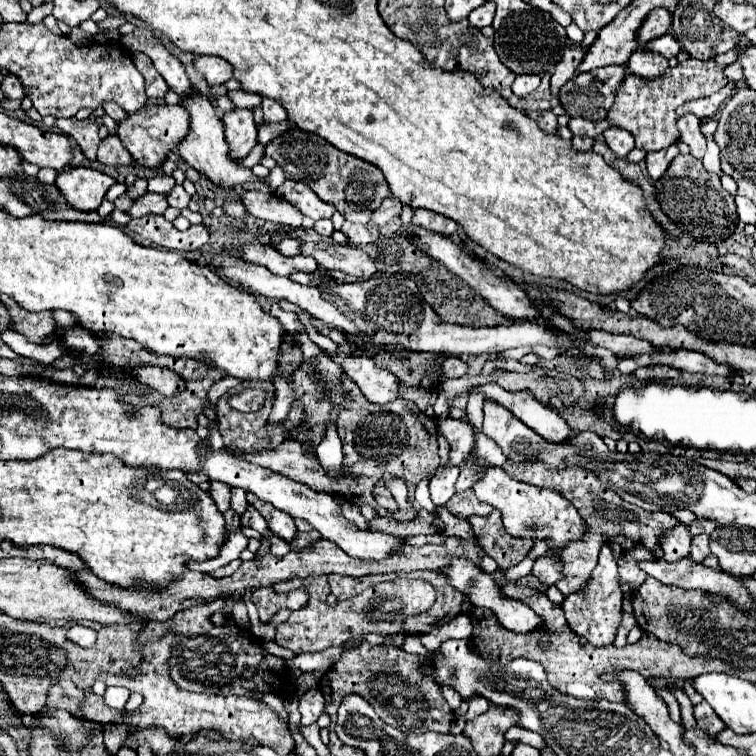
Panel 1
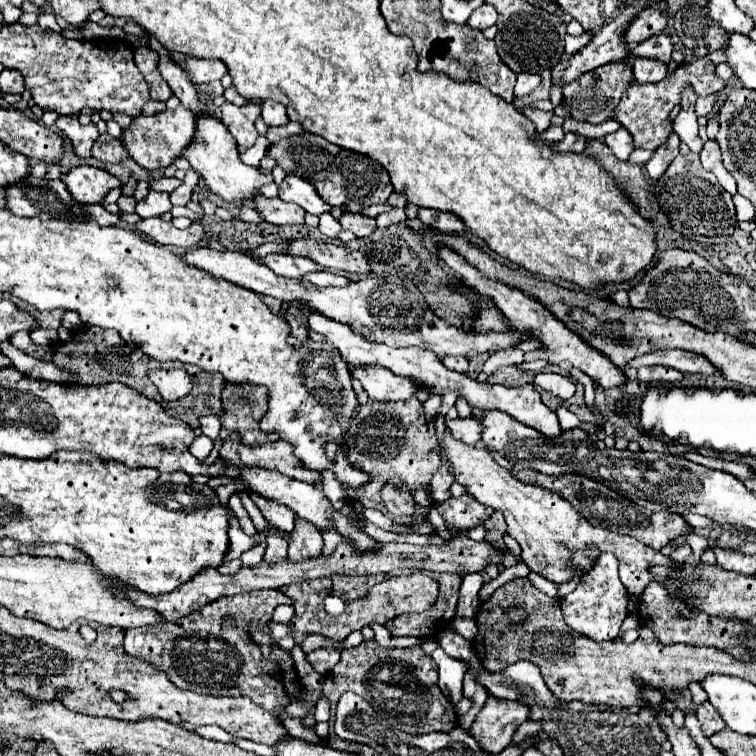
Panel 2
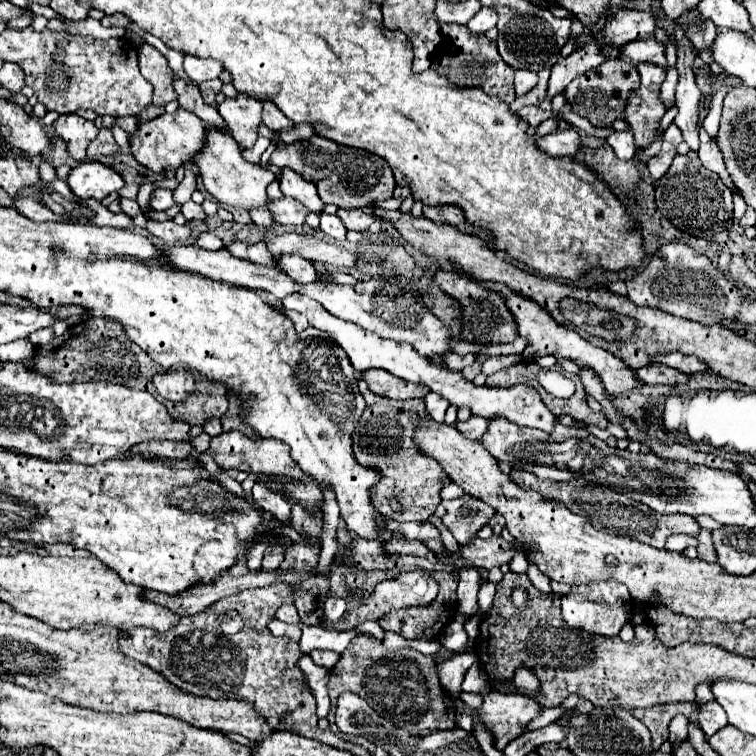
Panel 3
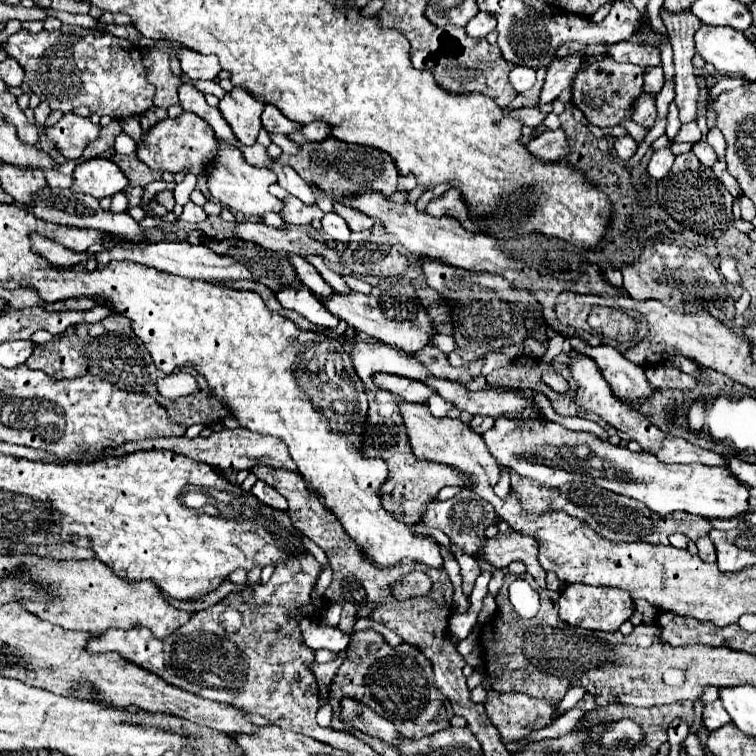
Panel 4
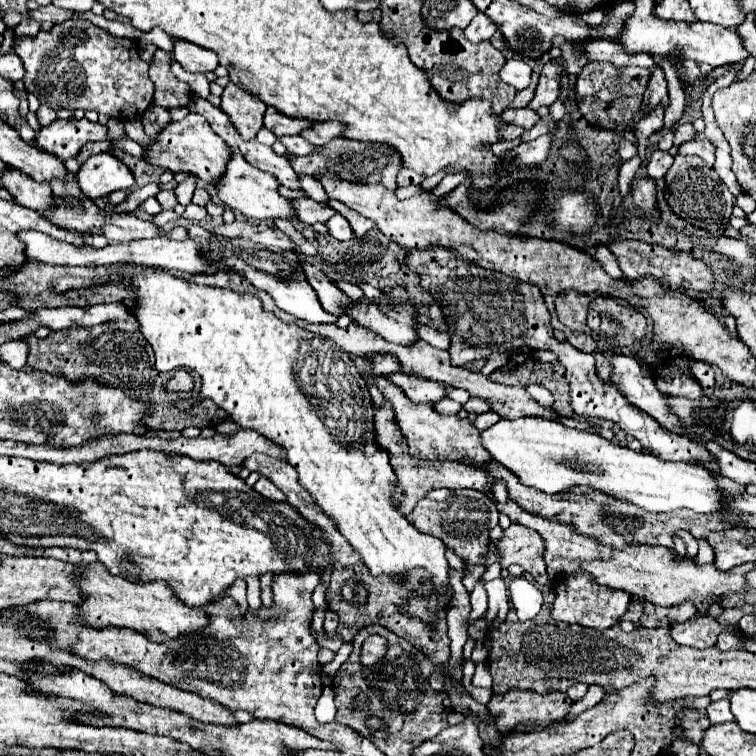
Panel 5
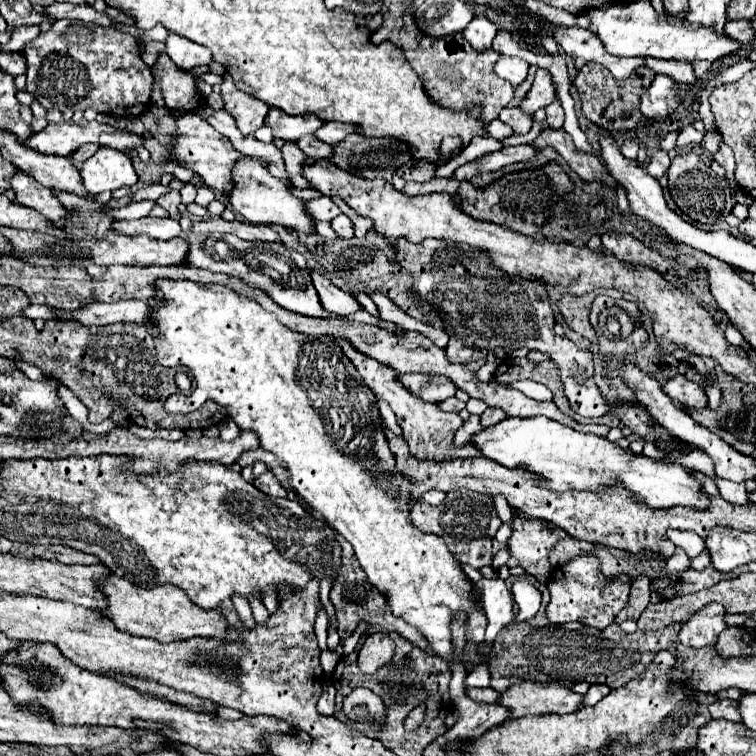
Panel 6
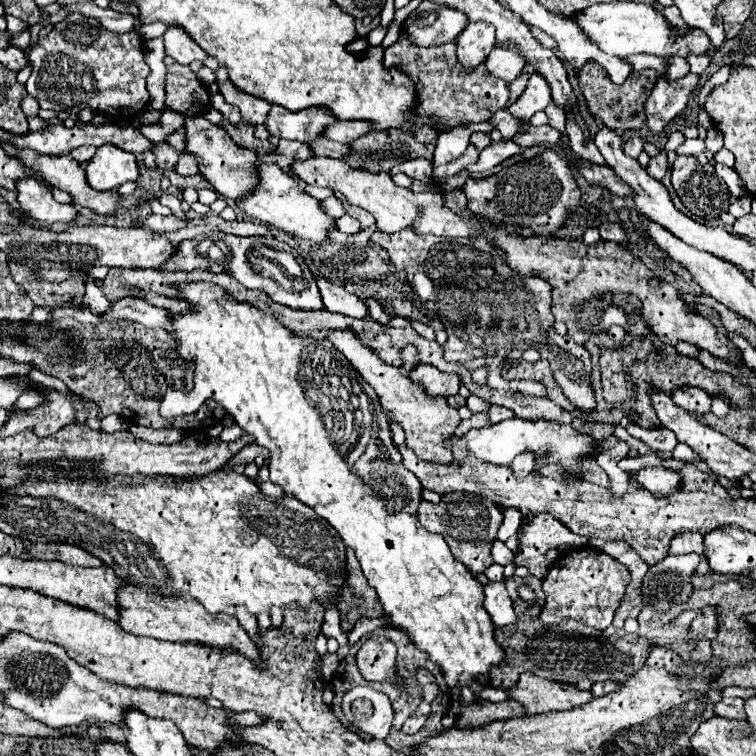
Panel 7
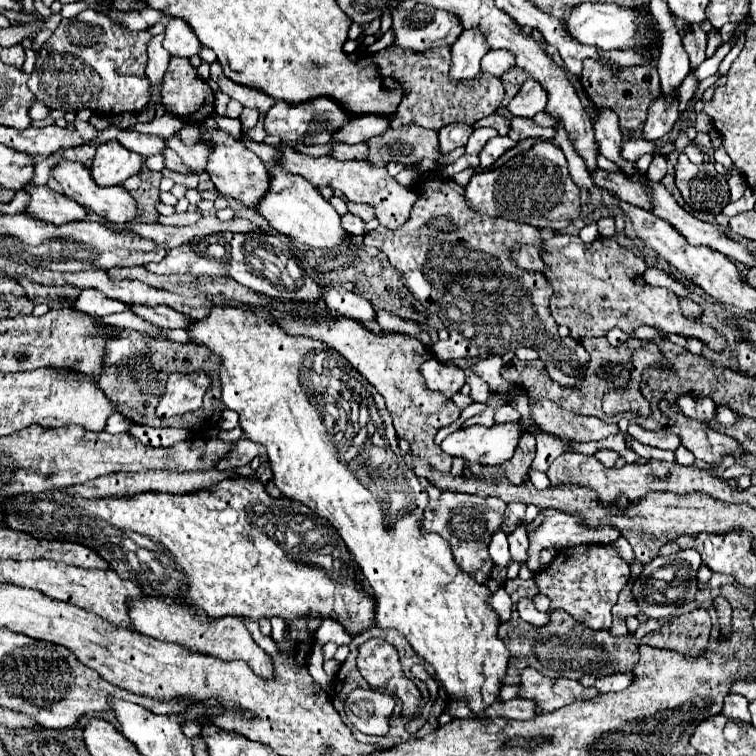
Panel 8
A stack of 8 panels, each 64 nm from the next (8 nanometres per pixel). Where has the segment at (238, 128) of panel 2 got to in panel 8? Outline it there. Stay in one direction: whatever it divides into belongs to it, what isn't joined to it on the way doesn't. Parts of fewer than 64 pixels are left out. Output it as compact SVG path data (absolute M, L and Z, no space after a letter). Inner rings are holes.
M218 62L212 64L212 80L218 84L218 88L228 94L232 100L238 100L244 108L258 108L260 112L260 118L266 116L266 112L274 106L274 98L258 92L258 90L250 90L250 88L244 88L244 86L238 86L236 82L230 82L230 78L224 76L222 72L222 66Z

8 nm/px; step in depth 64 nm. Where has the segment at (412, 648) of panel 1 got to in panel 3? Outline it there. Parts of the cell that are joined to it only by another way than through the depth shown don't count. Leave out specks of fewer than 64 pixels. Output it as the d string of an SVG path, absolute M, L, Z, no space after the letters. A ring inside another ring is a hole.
M456 654L456 656L448 656L442 658L438 662L438 674L440 674L440 686L444 688L446 694L450 694L452 698L462 694L462 680L466 670L476 662L474 654Z

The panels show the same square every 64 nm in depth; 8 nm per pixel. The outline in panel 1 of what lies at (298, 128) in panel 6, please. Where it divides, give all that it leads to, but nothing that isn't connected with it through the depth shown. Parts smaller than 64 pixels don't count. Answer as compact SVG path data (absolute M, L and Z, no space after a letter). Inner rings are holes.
M272 98L262 100L262 110L264 110L264 120L266 122L284 122L288 118L284 106L280 102L272 100Z

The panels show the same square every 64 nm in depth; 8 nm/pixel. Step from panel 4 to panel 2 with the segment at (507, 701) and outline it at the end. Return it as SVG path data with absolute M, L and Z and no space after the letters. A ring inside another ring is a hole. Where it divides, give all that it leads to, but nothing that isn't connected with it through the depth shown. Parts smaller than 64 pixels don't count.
M488 698L468 732L486 754L498 754L510 744L512 734L524 720L528 720L526 704L498 702L496 698Z

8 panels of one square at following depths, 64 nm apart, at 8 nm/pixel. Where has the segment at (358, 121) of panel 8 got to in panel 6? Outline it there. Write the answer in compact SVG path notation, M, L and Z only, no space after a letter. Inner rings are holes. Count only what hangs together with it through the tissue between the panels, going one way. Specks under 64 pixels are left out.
M324 122L324 124L316 130L314 138L322 140L322 142L326 142L326 144L338 144L338 142L342 142L342 138L346 138L348 134L354 134L354 126L344 124L344 122Z

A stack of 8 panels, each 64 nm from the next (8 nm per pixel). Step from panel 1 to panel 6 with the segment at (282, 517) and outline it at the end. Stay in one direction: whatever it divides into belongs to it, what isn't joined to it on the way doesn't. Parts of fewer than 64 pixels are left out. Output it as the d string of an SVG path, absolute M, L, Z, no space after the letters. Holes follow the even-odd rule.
M264 472L258 480L254 480L254 486L256 486L258 490L262 490L262 492L270 494L272 498L276 498L276 496L282 496L282 494L284 494L282 486L278 486L278 482L272 478L272 474L270 474L270 472Z

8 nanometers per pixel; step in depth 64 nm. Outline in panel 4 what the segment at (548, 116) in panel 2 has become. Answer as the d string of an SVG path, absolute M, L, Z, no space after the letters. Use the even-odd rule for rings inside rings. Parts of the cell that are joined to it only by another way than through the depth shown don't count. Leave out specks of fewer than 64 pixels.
M520 108L520 110L512 110L510 116L522 120L522 122L524 122L526 126L530 126L530 128L536 128L536 126L546 118L546 114L542 114L538 108Z

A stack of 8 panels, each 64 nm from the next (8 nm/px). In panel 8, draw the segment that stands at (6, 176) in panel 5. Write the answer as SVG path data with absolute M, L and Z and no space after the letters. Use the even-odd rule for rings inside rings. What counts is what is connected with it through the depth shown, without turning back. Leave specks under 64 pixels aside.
M32 182L24 184L22 190L30 194L30 200L26 204L26 210L32 218L42 220L42 222L52 222L52 224L66 224L74 220L84 220L86 218L86 208L78 206L74 200L56 194L48 186L36 186Z

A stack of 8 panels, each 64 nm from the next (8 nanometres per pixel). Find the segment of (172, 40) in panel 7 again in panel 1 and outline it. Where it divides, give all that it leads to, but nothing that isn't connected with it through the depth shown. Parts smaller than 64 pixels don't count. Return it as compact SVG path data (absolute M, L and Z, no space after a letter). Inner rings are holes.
M196 56L194 66L198 72L202 72L210 86L226 84L232 78L232 64L218 56Z

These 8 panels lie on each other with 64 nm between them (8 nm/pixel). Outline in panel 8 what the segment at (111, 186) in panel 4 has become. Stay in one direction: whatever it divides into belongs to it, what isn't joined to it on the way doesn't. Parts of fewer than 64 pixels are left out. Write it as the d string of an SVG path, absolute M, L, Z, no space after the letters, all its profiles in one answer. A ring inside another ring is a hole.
M106 142L96 148L90 172L98 186L120 186L126 178L136 176L142 166L142 156L118 146L118 142Z

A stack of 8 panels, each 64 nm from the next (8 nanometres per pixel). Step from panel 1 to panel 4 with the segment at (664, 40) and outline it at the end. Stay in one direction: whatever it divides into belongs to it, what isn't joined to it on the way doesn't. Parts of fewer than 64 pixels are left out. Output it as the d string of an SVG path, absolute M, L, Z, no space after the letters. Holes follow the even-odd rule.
M634 40L618 42L618 46L608 46L608 56L614 58L616 62L630 62L630 64L638 64L642 68L660 66L660 62L662 62L658 46L638 44Z

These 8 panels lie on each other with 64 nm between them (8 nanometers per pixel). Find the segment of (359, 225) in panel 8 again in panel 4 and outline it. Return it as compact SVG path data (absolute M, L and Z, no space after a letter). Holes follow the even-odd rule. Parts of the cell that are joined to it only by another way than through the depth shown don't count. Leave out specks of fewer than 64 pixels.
M334 212L326 214L326 218L322 218L322 230L338 242L348 242L348 238L350 238L350 228L346 226L344 218L340 218Z

